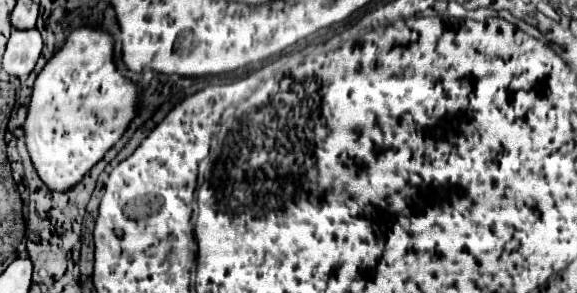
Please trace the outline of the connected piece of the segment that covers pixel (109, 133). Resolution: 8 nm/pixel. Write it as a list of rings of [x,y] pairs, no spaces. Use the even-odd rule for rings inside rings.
[[[89,27],[75,31],[39,73],[29,103],[25,141],[41,181],[55,191],[79,183],[125,133],[137,105],[139,87],[125,81],[113,65],[111,35]]]

